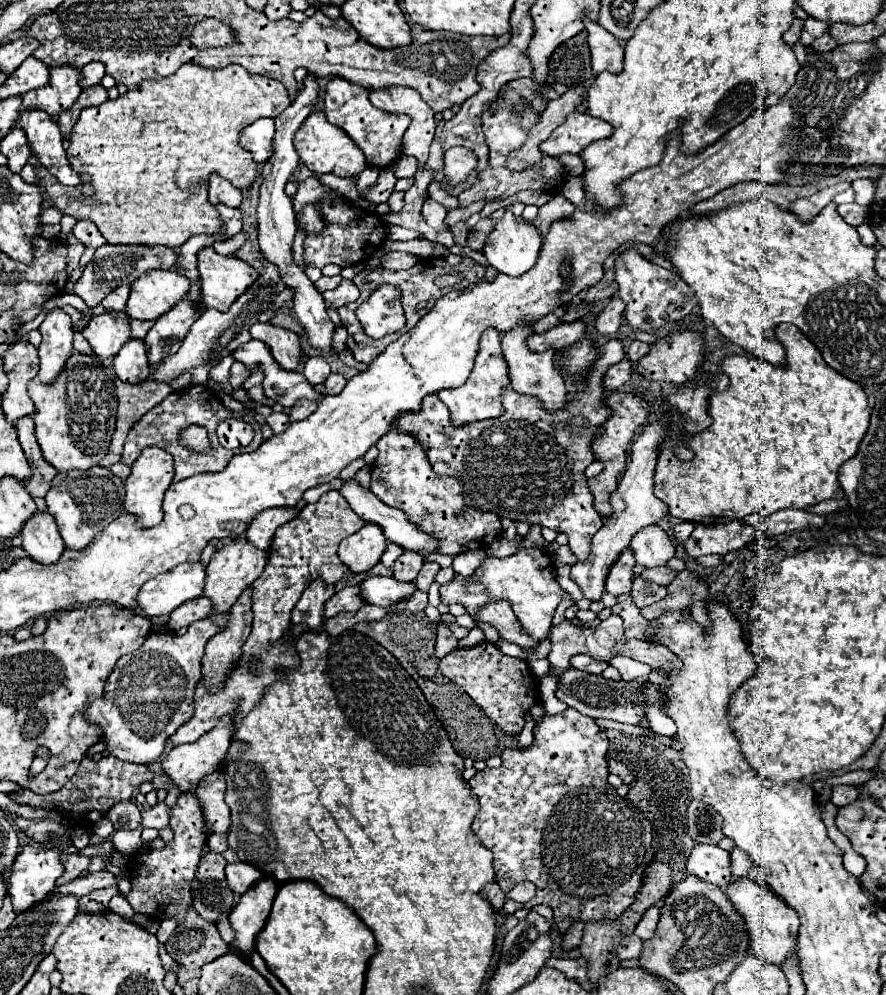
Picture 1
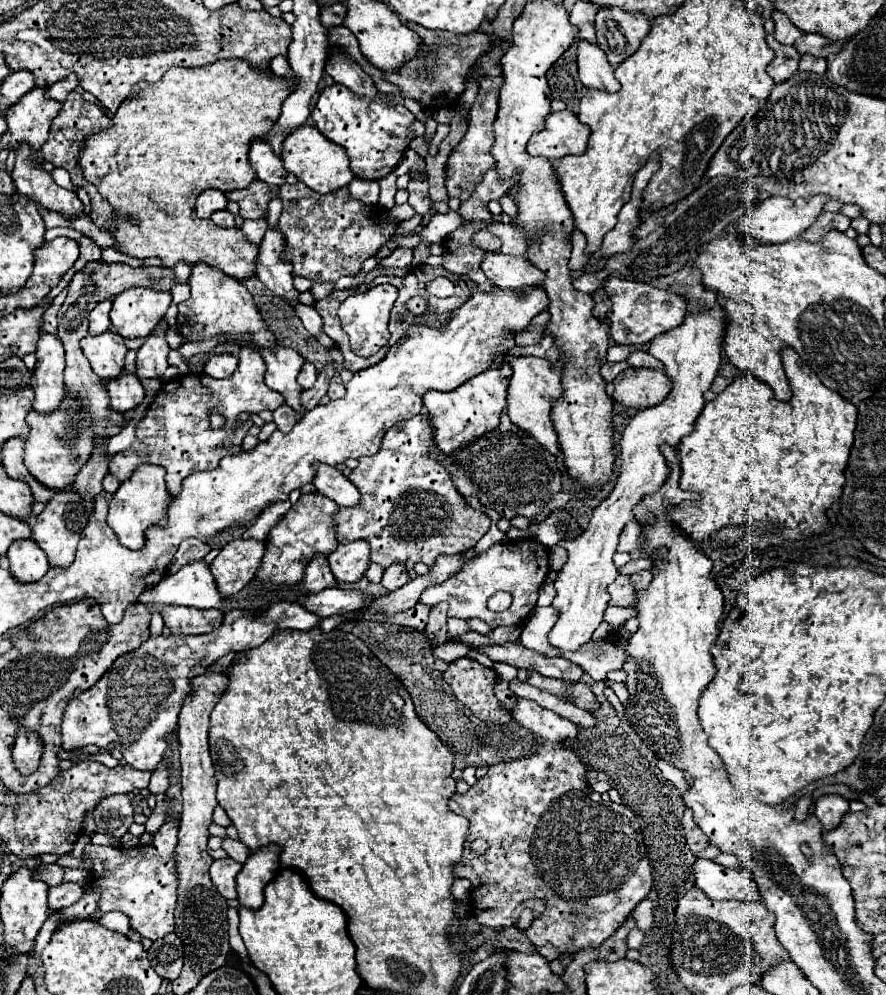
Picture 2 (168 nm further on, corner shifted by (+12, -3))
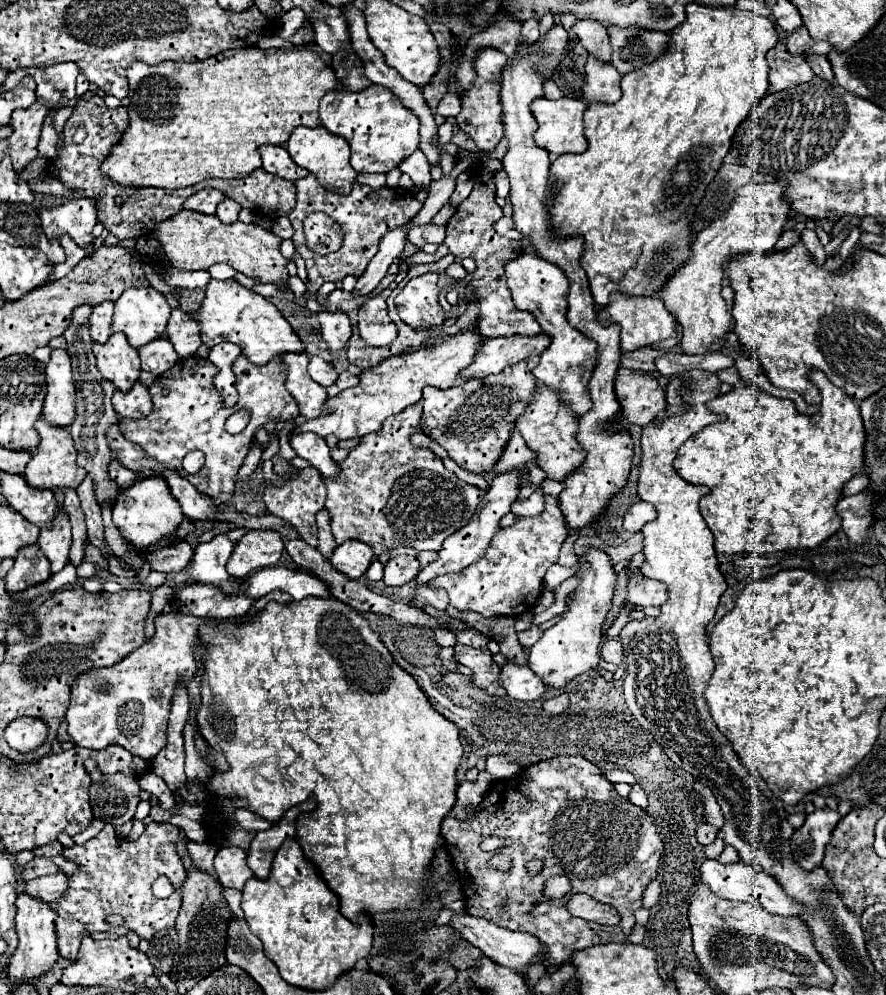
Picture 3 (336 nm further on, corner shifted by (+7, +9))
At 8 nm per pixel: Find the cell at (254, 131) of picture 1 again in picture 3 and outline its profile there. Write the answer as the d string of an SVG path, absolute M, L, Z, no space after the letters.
M265 145L263 149L259 149L259 153L263 159L263 169L281 177L281 179L297 181L297 179L309 175L305 169L295 165L295 161L291 161L289 153L279 145Z

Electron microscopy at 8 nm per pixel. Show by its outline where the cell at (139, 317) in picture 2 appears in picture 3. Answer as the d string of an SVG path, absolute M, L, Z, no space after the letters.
M141 287L141 289L127 289L117 301L115 301L115 315L111 321L111 333L123 333L131 347L139 349L155 339L161 337L161 333L167 327L167 321L171 317L171 307L167 299L153 287Z

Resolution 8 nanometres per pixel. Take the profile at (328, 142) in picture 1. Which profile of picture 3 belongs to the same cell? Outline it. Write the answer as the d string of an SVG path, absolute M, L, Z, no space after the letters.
M321 125L315 127L315 129L297 127L291 135L291 139L287 141L287 151L299 167L313 173L317 177L317 181L323 187L327 187L329 191L339 193L339 195L351 193L351 187L355 183L357 173L355 173L355 169L351 169L349 145L347 145L347 141L343 141L343 137L335 137L333 133L327 133L327 129L323 129Z

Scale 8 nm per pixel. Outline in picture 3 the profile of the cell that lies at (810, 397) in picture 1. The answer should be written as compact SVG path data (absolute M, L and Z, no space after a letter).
M823 375L823 403L821 403L821 413L807 417L797 413L796 405L791 399L777 399L771 397L767 393L759 393L753 387L735 387L731 393L721 395L717 399L711 399L707 405L711 405L711 409L715 413L723 413L727 419L723 423L715 423L709 425L705 429L701 429L699 433L691 435L677 451L677 459L673 461L675 471L693 485L705 485L711 489L707 497L702 497L699 502L700 512L707 523L707 527L711 529L713 537L715 537L715 551L717 553L725 553L725 555L733 555L733 553L755 553L755 555L765 555L765 553L777 553L777 551L785 551L785 549L815 549L819 547L823 541L827 541L833 533L839 531L841 527L841 519L835 513L835 505L841 499L843 487L849 479L853 479L857 473L863 471L863 447L865 447L865 429L863 429L863 421L859 415L859 405L847 397L847 393L843 393L843 389L835 387L825 375Z

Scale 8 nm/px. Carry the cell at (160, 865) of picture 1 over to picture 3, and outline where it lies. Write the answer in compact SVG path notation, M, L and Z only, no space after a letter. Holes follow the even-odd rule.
M153 821L145 827L145 833L131 843L115 837L113 825L105 825L103 831L89 839L85 845L63 849L61 855L79 867L77 873L69 875L69 887L65 889L63 897L51 903L51 909L57 913L57 941L63 959L77 959L79 943L87 933L105 931L127 935L133 931L141 939L151 939L157 931L175 925L181 909L181 887L187 877L187 871L177 855L179 837L181 831L175 825ZM161 875L165 875L175 889L167 899L157 899L151 891L153 881ZM111 913L119 913L125 919L123 927L113 929L107 925L105 919Z

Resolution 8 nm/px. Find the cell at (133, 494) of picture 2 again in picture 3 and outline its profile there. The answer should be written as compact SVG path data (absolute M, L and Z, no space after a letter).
M149 477L137 481L133 487L123 489L119 493L119 501L113 507L113 523L121 531L121 535L137 549L149 549L155 545L163 545L165 539L175 537L179 525L183 523L183 511L179 501L169 493L169 487L163 477Z

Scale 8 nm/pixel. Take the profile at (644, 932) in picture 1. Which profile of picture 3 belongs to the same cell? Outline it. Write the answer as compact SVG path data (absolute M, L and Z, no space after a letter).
M653 879L653 881L647 885L647 889L645 889L645 895L643 895L643 905L645 905L647 909L651 909L651 907L659 901L659 895L661 895L659 881L657 881L657 879Z

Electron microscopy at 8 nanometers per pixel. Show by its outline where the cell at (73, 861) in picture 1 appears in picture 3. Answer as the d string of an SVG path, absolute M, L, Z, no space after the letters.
M35 857L35 859L31 859L25 865L21 877L23 877L23 881L31 881L31 879L37 879L37 877L43 877L43 875L51 875L51 873L57 873L57 871L59 871L59 867L51 859Z

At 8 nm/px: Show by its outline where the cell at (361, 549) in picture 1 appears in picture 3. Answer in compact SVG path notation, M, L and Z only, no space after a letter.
M347 541L339 545L331 557L331 563L335 565L335 569L345 573L349 579L357 579L365 575L371 561L373 561L373 551L369 545L361 541Z

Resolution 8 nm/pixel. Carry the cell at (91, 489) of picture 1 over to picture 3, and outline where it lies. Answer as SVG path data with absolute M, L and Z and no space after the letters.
M59 511L51 529L41 529L39 549L51 563L51 573L59 573L69 563L69 547L71 547L71 523L65 511Z

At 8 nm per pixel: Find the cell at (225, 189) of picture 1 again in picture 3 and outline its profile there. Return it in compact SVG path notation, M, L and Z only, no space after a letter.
M201 189L183 203L183 209L203 215L215 215L215 207L219 205L219 201L223 201L223 193L219 193L217 189Z

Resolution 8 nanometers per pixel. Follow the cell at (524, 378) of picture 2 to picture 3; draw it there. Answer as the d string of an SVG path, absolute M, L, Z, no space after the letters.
M537 381L533 401L527 407L527 413L519 417L515 427L523 435L527 447L537 455L537 465L545 471L545 475L555 481L565 481L565 477L569 477L571 473L575 473L575 469L583 465L585 453L583 447L577 443L577 419L557 399L559 397L555 397L551 389L547 389L547 385Z

